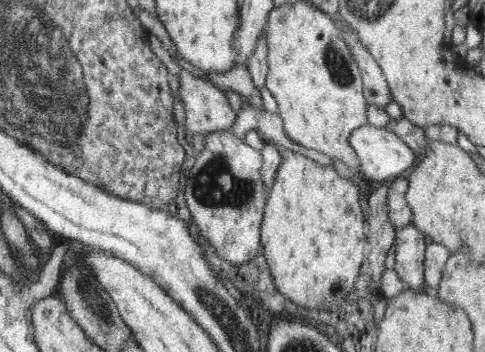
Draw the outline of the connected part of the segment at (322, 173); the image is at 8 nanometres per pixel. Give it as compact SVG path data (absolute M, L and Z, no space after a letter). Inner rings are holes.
M270 138L264 140L270 144L274 144L274 147L280 149L281 155L284 157L284 163L281 165L280 170L277 171L277 178L274 180L272 191L270 191L269 197L266 200L265 206L265 218L261 224L261 243L263 248L263 255L266 258L266 264L270 268L272 273L272 280L276 290L303 307L306 311L314 308L322 309L322 306L331 306L337 308L356 290L356 284L354 280L360 276L360 268L364 266L364 258L366 258L366 234L364 234L364 214L362 214L362 208L358 204L358 186L354 185L351 179L340 178L336 172L334 172L334 165L318 164L318 162L308 156L304 156L300 151L294 151L290 148L284 148L284 146L278 146L274 140Z

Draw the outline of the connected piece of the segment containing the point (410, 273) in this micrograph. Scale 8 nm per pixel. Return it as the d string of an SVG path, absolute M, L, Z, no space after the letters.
M414 224L401 228L395 244L394 270L405 284L405 290L421 292L424 286L424 234Z

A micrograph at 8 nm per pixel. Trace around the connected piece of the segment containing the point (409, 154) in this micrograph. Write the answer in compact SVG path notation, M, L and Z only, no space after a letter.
M365 124L364 127L357 128L349 137L350 144L361 159L361 166L358 171L368 180L387 180L396 179L405 176L418 162L418 154L414 152L410 145L401 139L393 131L386 127L375 127L371 124Z

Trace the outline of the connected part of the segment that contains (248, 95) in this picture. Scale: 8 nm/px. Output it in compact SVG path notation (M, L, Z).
M247 64L234 65L228 72L206 72L209 77L209 82L216 86L223 93L236 92L242 95L249 104L254 104L254 107L264 109L261 100L261 92L254 85L253 76L247 68Z

